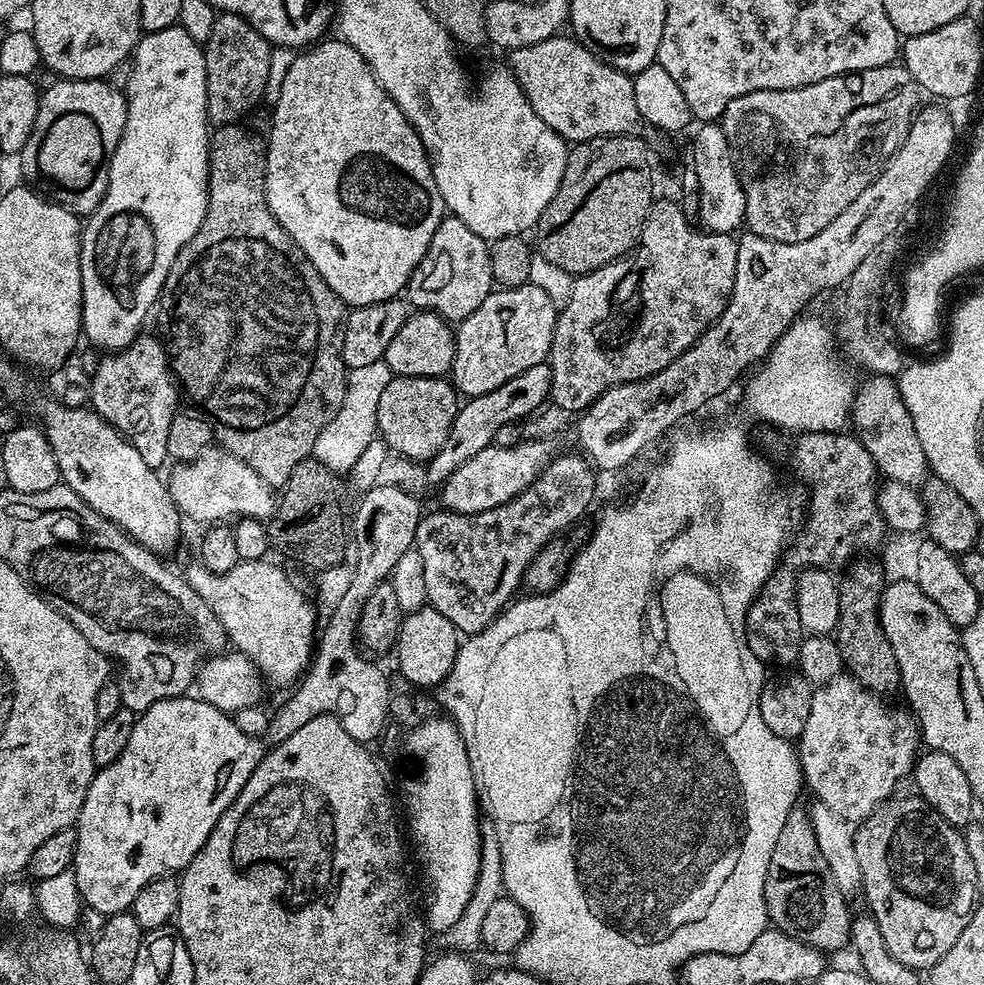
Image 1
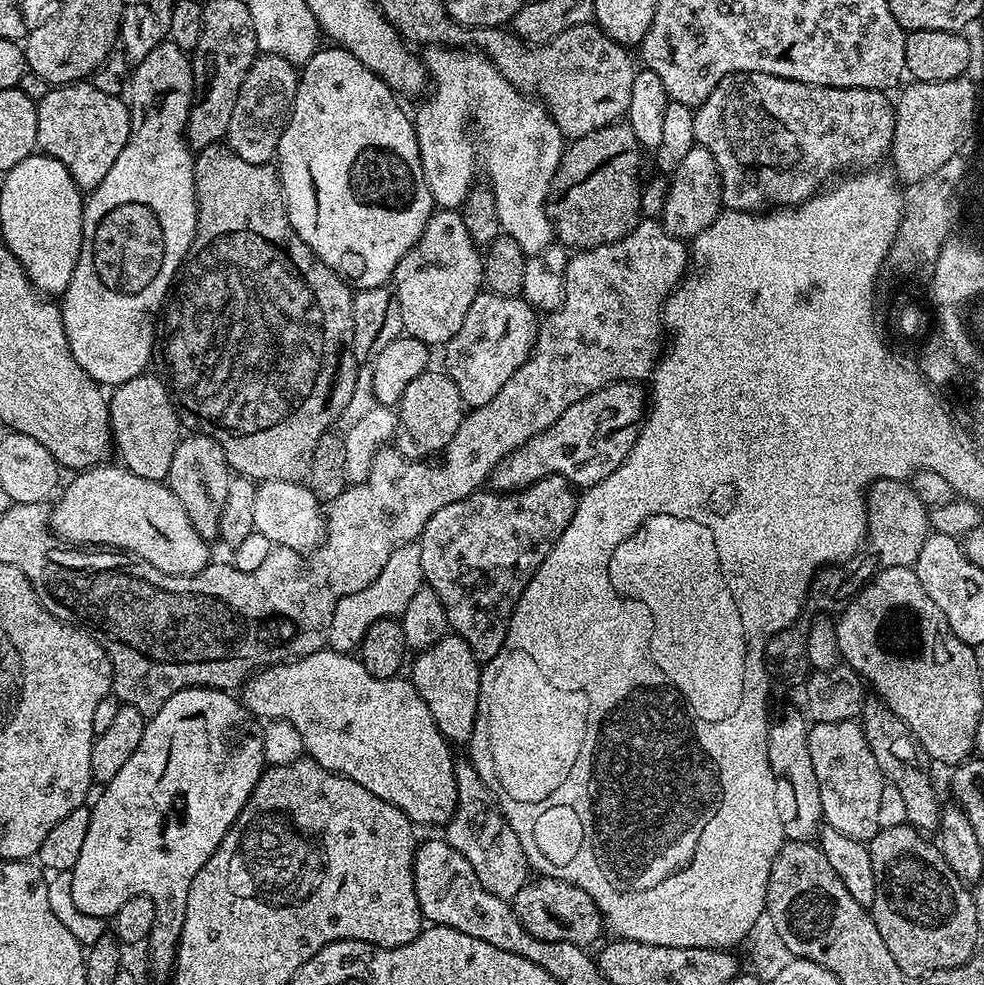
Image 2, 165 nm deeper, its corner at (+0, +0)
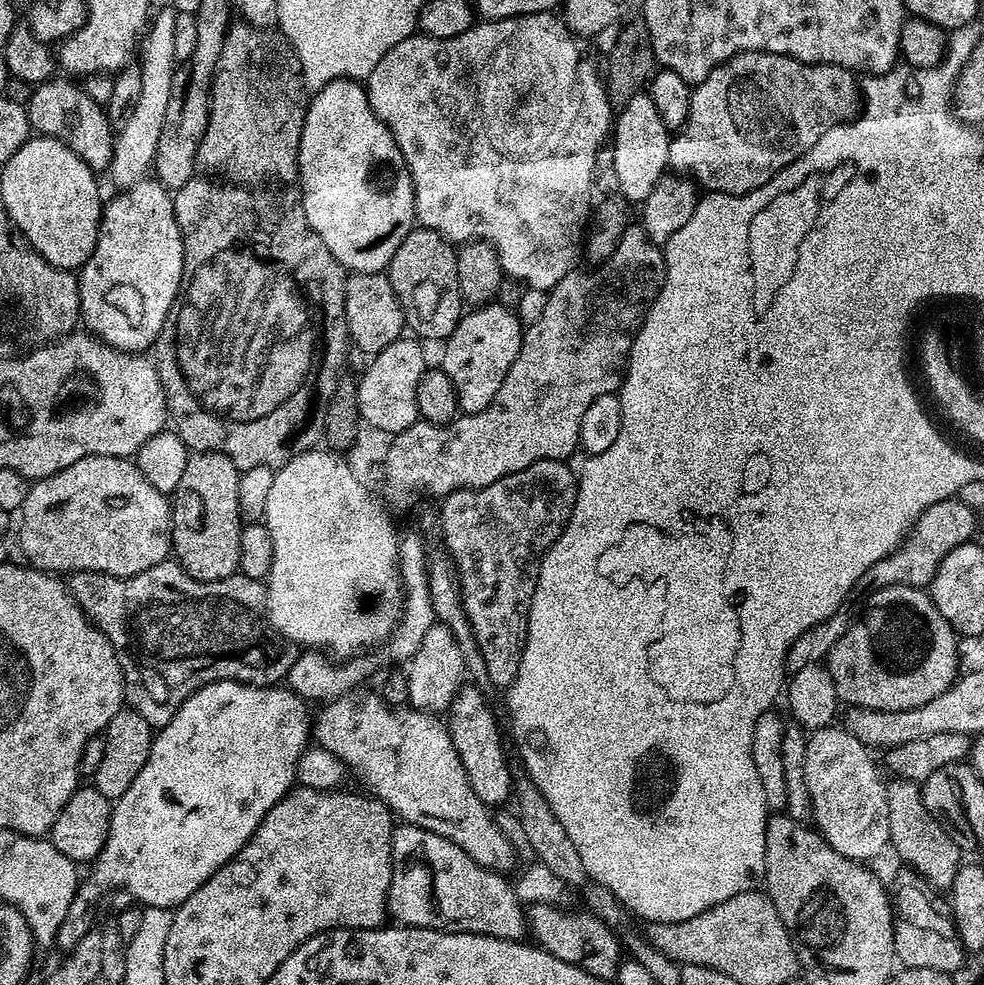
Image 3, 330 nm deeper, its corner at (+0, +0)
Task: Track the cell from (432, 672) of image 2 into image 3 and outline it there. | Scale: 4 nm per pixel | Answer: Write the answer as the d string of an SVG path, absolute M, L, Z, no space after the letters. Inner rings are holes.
M476 686L461 687L446 713L448 733L454 742L454 750L458 750L462 770L466 770L466 778L470 778L470 790L478 794L483 804L504 806L507 800L509 803L514 792L514 771L504 761L504 740L500 737L500 724L480 692L483 691Z

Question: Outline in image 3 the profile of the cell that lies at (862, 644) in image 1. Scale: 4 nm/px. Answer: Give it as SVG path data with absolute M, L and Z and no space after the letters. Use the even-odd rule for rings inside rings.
M892 778L887 781L888 793L886 806L890 810L890 838L888 843L891 851L896 851L905 860L911 871L917 872L933 889L951 889L954 874L958 874L962 863L962 849L956 845L954 838L940 821L935 812L926 810L924 793L917 781L907 778Z

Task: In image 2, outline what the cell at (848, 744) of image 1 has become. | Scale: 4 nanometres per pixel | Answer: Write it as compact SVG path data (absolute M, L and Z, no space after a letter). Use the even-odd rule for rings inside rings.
M856 720L812 724L808 729L808 745L822 798L823 823L855 840L873 840L882 827L880 807L884 804L886 781L878 770L878 762L874 762L874 754L870 754L863 728Z

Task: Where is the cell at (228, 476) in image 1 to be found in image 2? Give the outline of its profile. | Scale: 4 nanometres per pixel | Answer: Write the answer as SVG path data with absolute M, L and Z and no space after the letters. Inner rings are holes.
M265 480L257 487L254 498L254 526L266 538L270 538L273 545L281 544L287 548L293 548L296 552L311 553L320 547L326 535L326 516L322 511L321 501L316 499L312 489L307 483L278 482L277 480Z

